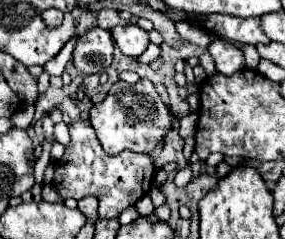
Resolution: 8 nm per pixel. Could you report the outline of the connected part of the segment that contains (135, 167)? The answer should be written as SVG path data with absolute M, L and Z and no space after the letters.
M79 119L79 121L71 123L69 133L71 133L71 143L65 147L65 155L59 159L59 163L55 163L55 179L53 179L53 187L63 199L73 197L79 201L85 195L95 195L99 199L99 217L103 219L103 217L119 217L123 209L135 205L143 195L149 193L149 189L153 185L153 175L155 175L155 165L153 165L151 155L141 155L135 151L107 155L87 119Z

